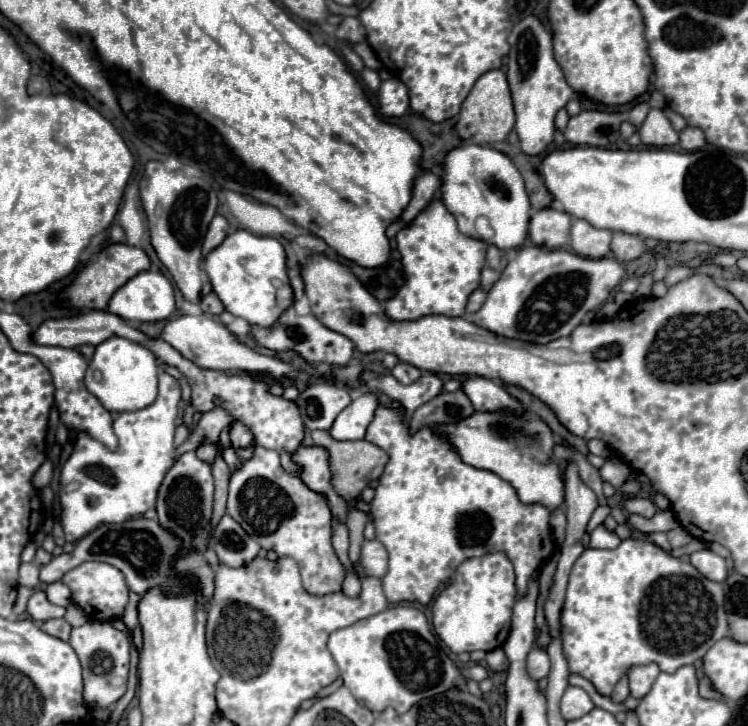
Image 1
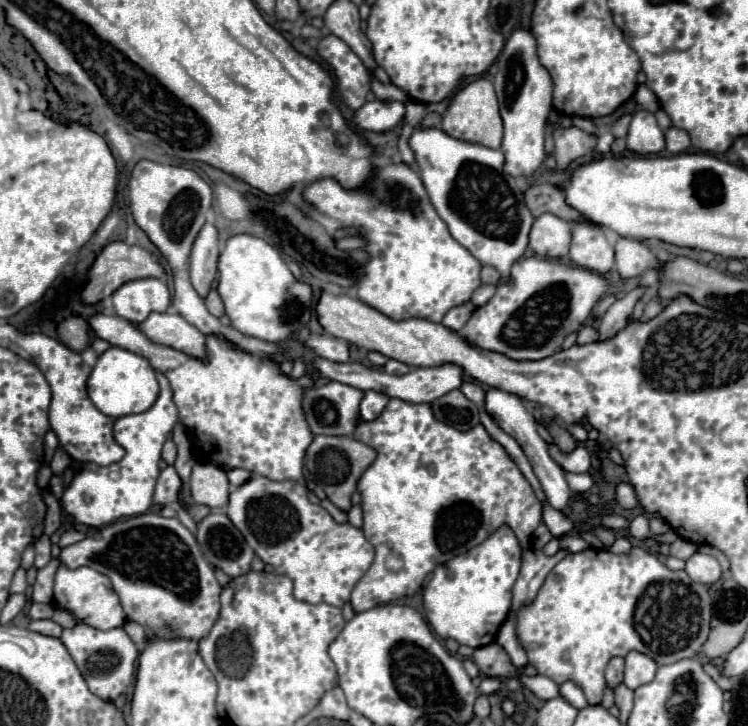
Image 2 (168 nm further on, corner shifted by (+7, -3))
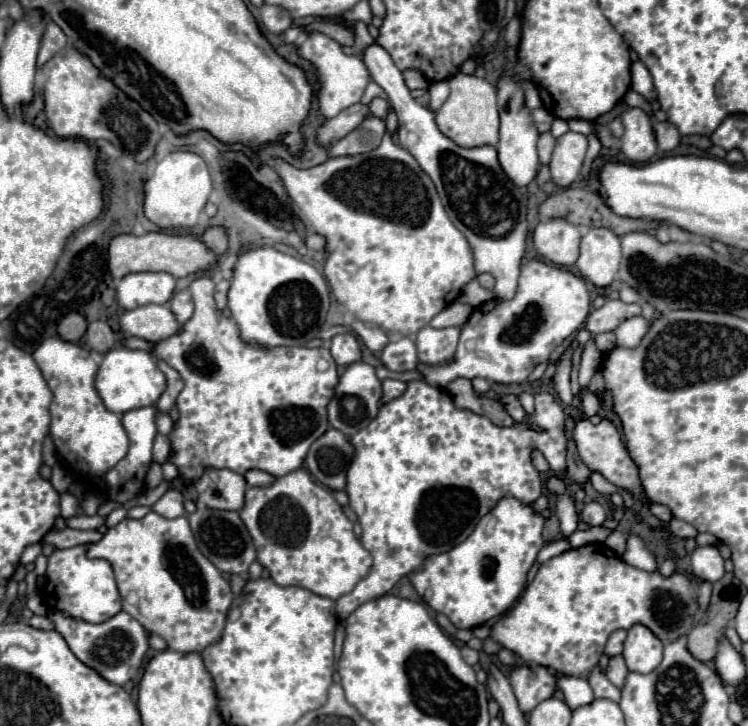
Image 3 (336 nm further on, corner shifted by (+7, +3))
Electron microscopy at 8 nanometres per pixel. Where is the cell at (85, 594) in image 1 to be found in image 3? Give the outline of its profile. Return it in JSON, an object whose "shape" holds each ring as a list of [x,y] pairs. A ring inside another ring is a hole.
{"shape":[[[85,545],[53,551],[49,557],[41,597],[51,611],[65,611],[71,617],[89,623],[103,623],[121,611],[121,597],[111,565],[105,559],[87,559]]]}

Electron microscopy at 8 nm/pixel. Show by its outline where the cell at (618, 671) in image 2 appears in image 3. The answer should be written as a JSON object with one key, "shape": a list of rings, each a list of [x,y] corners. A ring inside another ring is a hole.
{"shape":[[[615,631],[615,633],[609,637],[609,643],[607,643],[607,647],[605,647],[605,655],[607,655],[607,657],[617,657],[617,655],[623,653],[625,635],[627,635],[627,631]]]}

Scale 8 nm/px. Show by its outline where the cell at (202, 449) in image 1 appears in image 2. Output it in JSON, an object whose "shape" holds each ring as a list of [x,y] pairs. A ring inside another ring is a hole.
{"shape":[[[197,463],[189,479],[189,491],[195,503],[207,505],[211,509],[225,507],[229,503],[229,479],[225,469]]]}

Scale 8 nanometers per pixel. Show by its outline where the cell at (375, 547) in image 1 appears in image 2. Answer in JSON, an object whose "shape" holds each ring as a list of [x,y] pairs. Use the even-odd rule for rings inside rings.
{"shape":[[[253,475],[231,493],[227,515],[241,529],[255,555],[295,583],[297,599],[343,607],[355,583],[371,567],[375,549],[361,529],[337,523],[327,509],[311,503],[305,493],[305,487],[297,481],[271,481]]]}

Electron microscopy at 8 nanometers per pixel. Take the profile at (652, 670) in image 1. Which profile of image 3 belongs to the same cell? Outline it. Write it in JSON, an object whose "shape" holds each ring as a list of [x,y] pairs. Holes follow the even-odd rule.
{"shape":[[[631,627],[627,631],[623,659],[633,673],[651,673],[663,655],[663,643],[645,627]]]}

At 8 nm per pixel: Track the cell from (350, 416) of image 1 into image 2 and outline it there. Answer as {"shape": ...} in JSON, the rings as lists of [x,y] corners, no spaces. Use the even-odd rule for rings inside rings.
{"shape":[[[369,389],[361,401],[361,419],[363,421],[373,421],[389,403],[389,397],[385,397],[385,393],[377,393],[373,389]]]}

